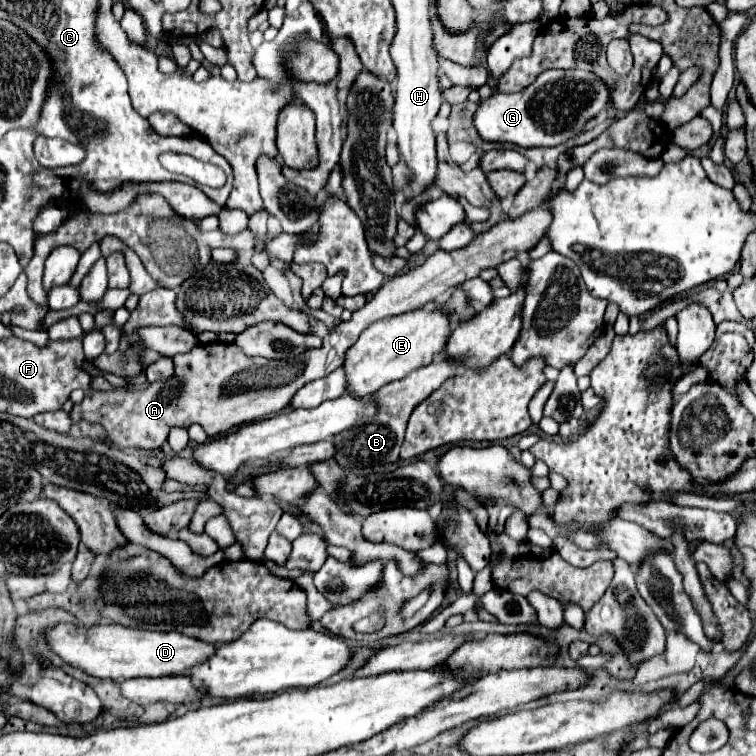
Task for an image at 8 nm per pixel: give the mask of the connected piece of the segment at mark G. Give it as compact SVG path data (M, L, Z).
M546 70L534 84L516 94L494 92L474 112L474 126L486 142L508 142L522 148L558 146L582 132L584 124L608 106L610 90L586 70Z

